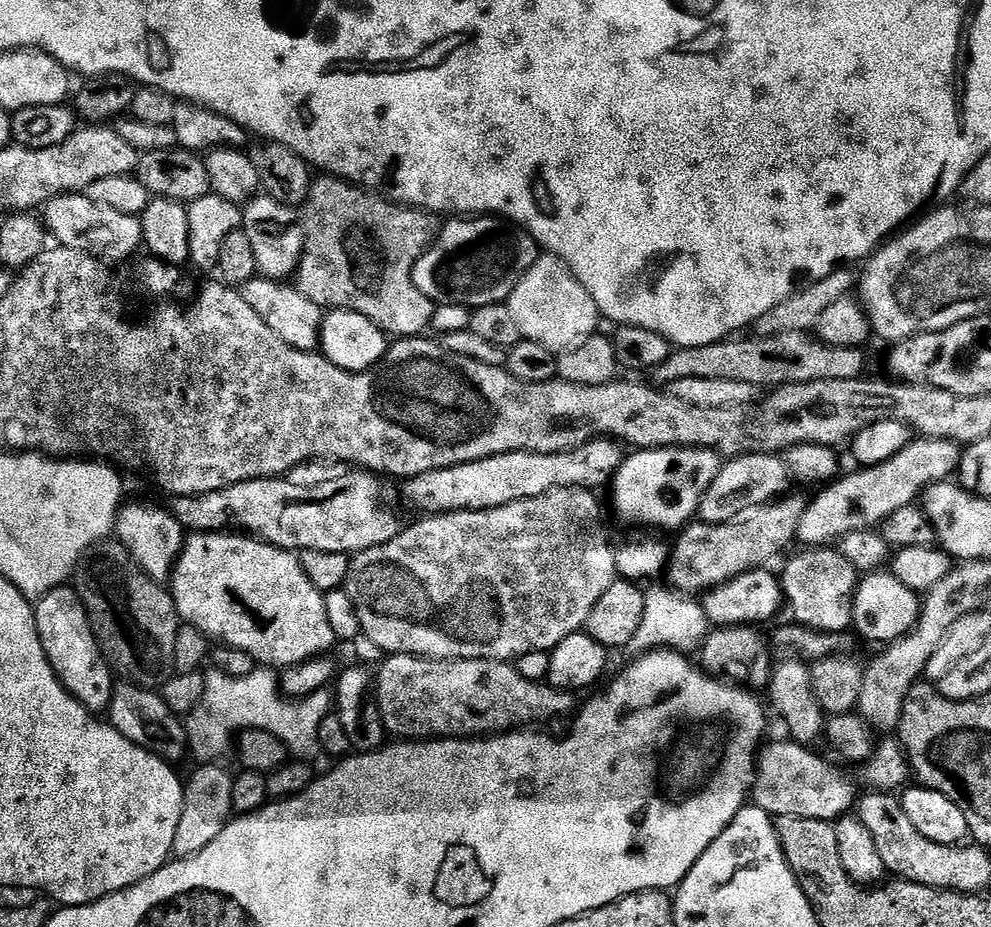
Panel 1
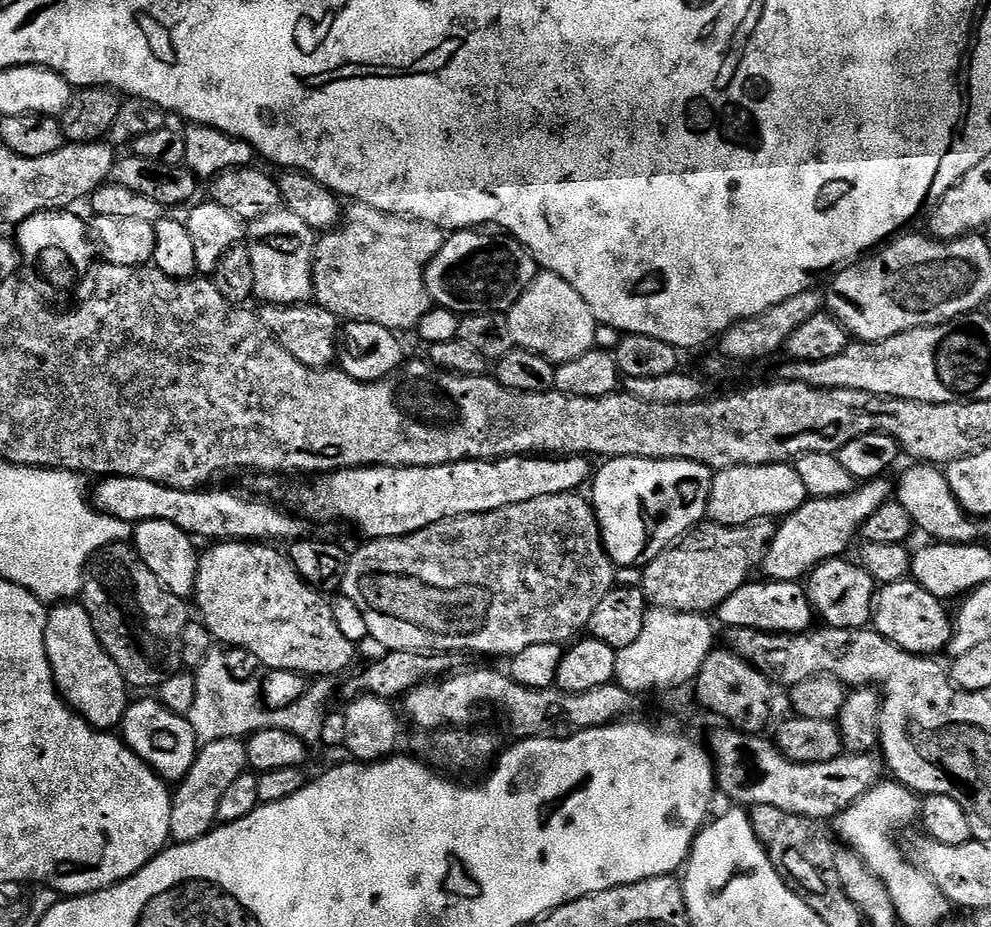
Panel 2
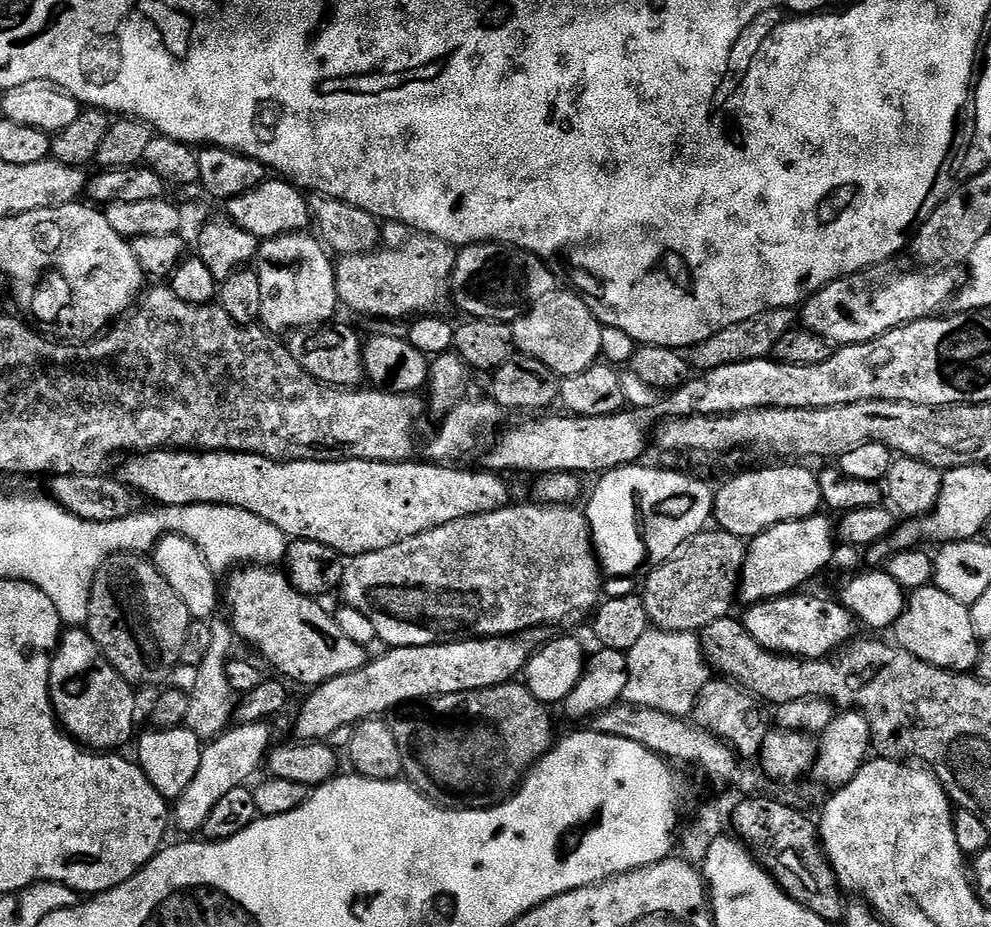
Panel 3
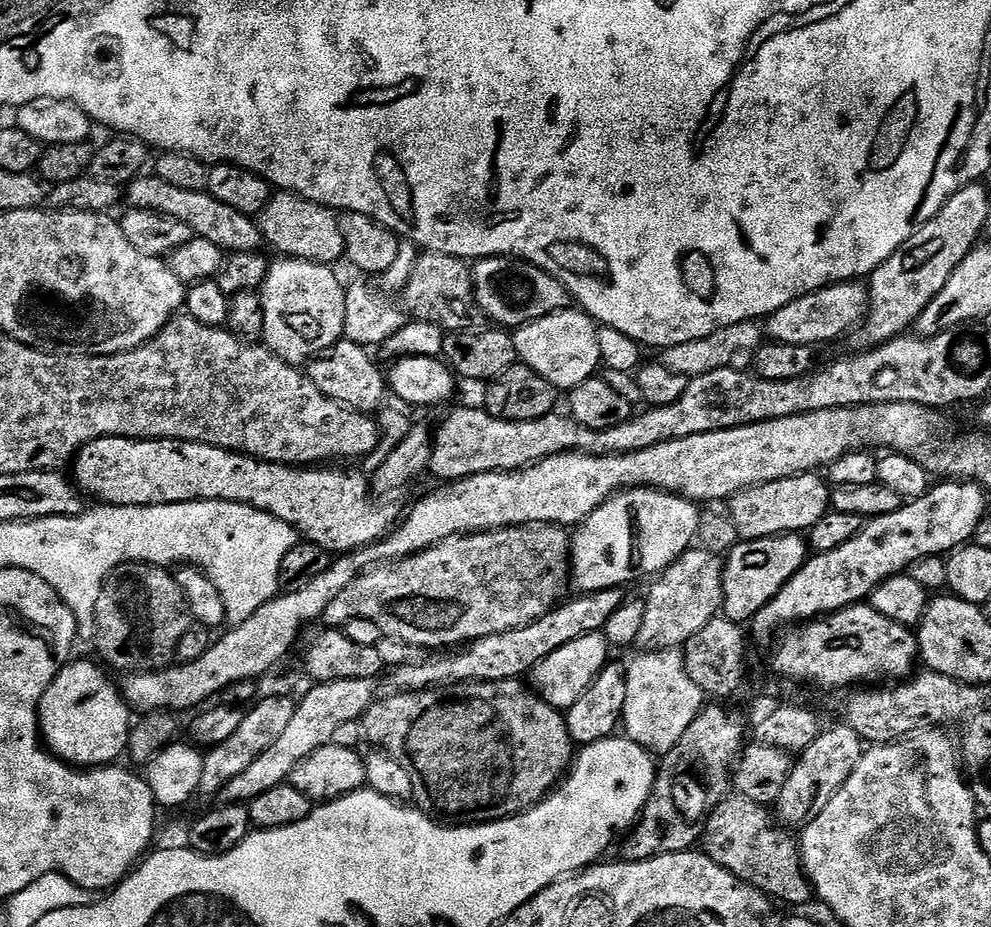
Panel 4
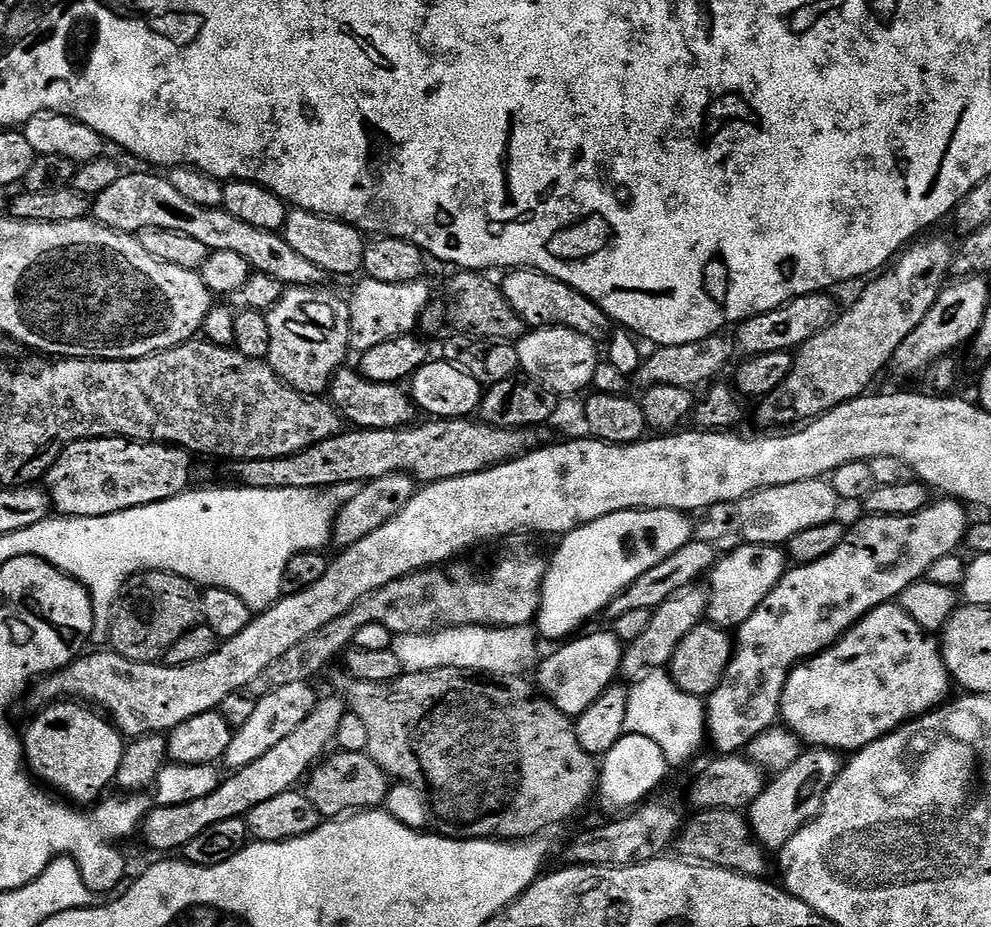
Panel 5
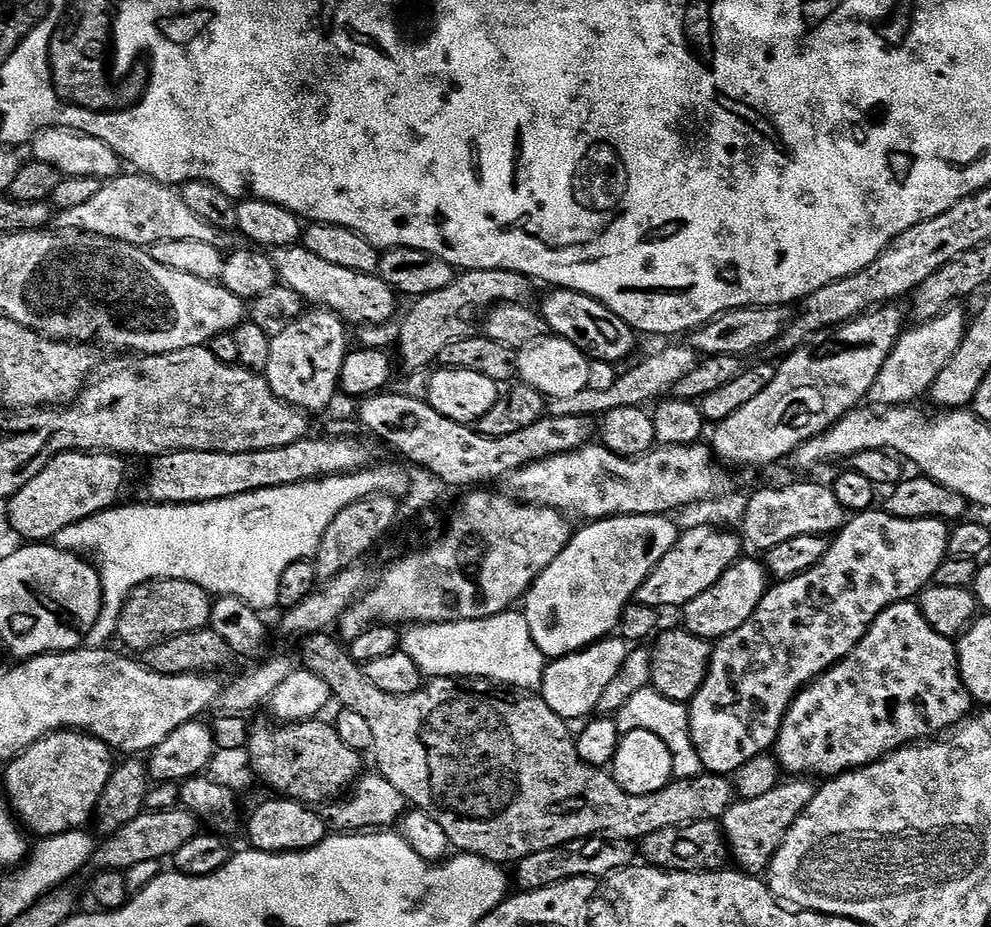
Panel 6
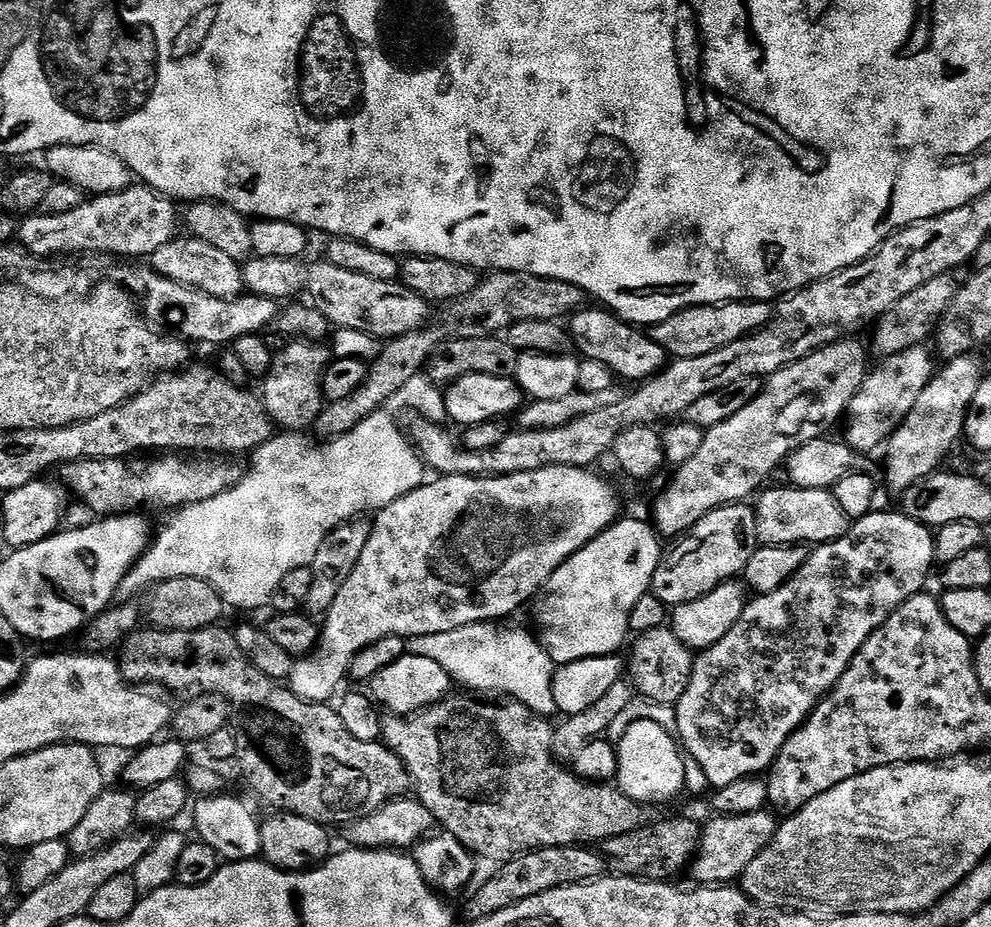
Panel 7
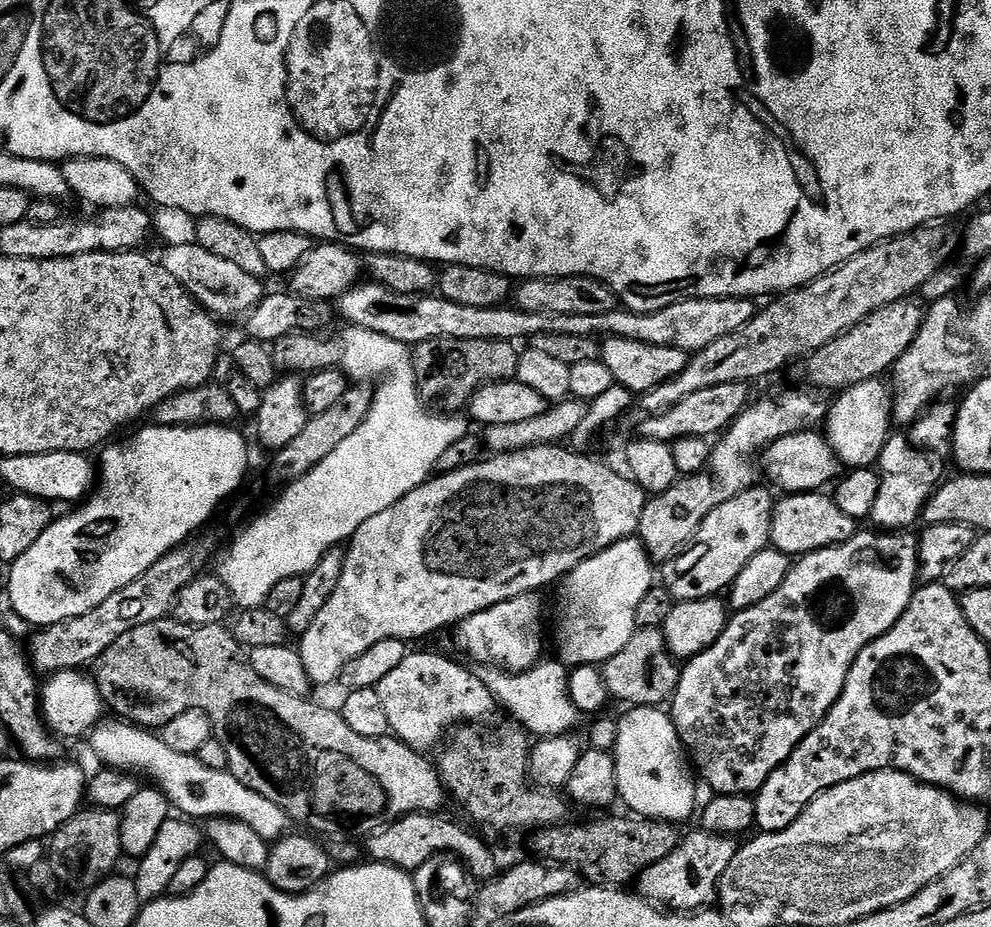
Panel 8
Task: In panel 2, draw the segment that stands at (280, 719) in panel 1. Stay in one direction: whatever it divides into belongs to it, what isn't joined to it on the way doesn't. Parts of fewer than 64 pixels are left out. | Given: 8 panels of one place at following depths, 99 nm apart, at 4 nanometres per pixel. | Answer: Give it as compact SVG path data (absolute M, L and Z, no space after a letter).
M222 654L208 656L206 662L195 669L195 702L187 714L197 737L205 743L218 740L243 739L256 734L256 726L262 722L258 705L262 700L251 681L239 681L230 674Z

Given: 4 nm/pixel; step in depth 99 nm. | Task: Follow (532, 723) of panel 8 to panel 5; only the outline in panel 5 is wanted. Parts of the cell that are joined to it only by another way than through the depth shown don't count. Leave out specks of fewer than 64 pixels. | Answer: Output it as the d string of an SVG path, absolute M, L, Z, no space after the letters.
M482 624L436 629L434 632L399 632L392 637L392 653L404 672L424 673L436 669L466 669L480 674L518 676L537 665L537 633L531 625L490 628Z

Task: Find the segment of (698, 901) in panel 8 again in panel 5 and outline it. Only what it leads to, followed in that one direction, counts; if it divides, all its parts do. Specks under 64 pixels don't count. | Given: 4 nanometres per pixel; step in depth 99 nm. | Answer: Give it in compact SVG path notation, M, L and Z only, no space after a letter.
M808 748L800 755L798 762L790 766L790 770L769 779L762 794L758 794L758 798L746 812L758 843L769 853L779 853L786 842L790 842L790 838L798 834L798 830L805 828L819 814L830 786L834 786L834 782L840 777L841 767L841 753L832 752L829 748Z

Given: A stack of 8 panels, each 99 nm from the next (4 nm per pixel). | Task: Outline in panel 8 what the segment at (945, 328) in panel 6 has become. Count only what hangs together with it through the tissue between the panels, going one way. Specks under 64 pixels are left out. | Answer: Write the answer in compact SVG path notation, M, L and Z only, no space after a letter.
M881 379L867 380L852 388L843 389L835 401L831 401L826 417L826 435L834 454L838 454L841 465L849 469L872 468L880 459L885 443L891 435L894 420L894 396L889 385Z

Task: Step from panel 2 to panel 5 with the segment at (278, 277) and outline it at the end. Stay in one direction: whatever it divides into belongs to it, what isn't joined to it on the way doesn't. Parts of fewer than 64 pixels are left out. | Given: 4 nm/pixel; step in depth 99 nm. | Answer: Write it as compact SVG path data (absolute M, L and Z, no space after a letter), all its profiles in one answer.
M291 285L267 311L270 354L267 363L279 377L304 395L321 395L349 355L348 302L319 285Z

